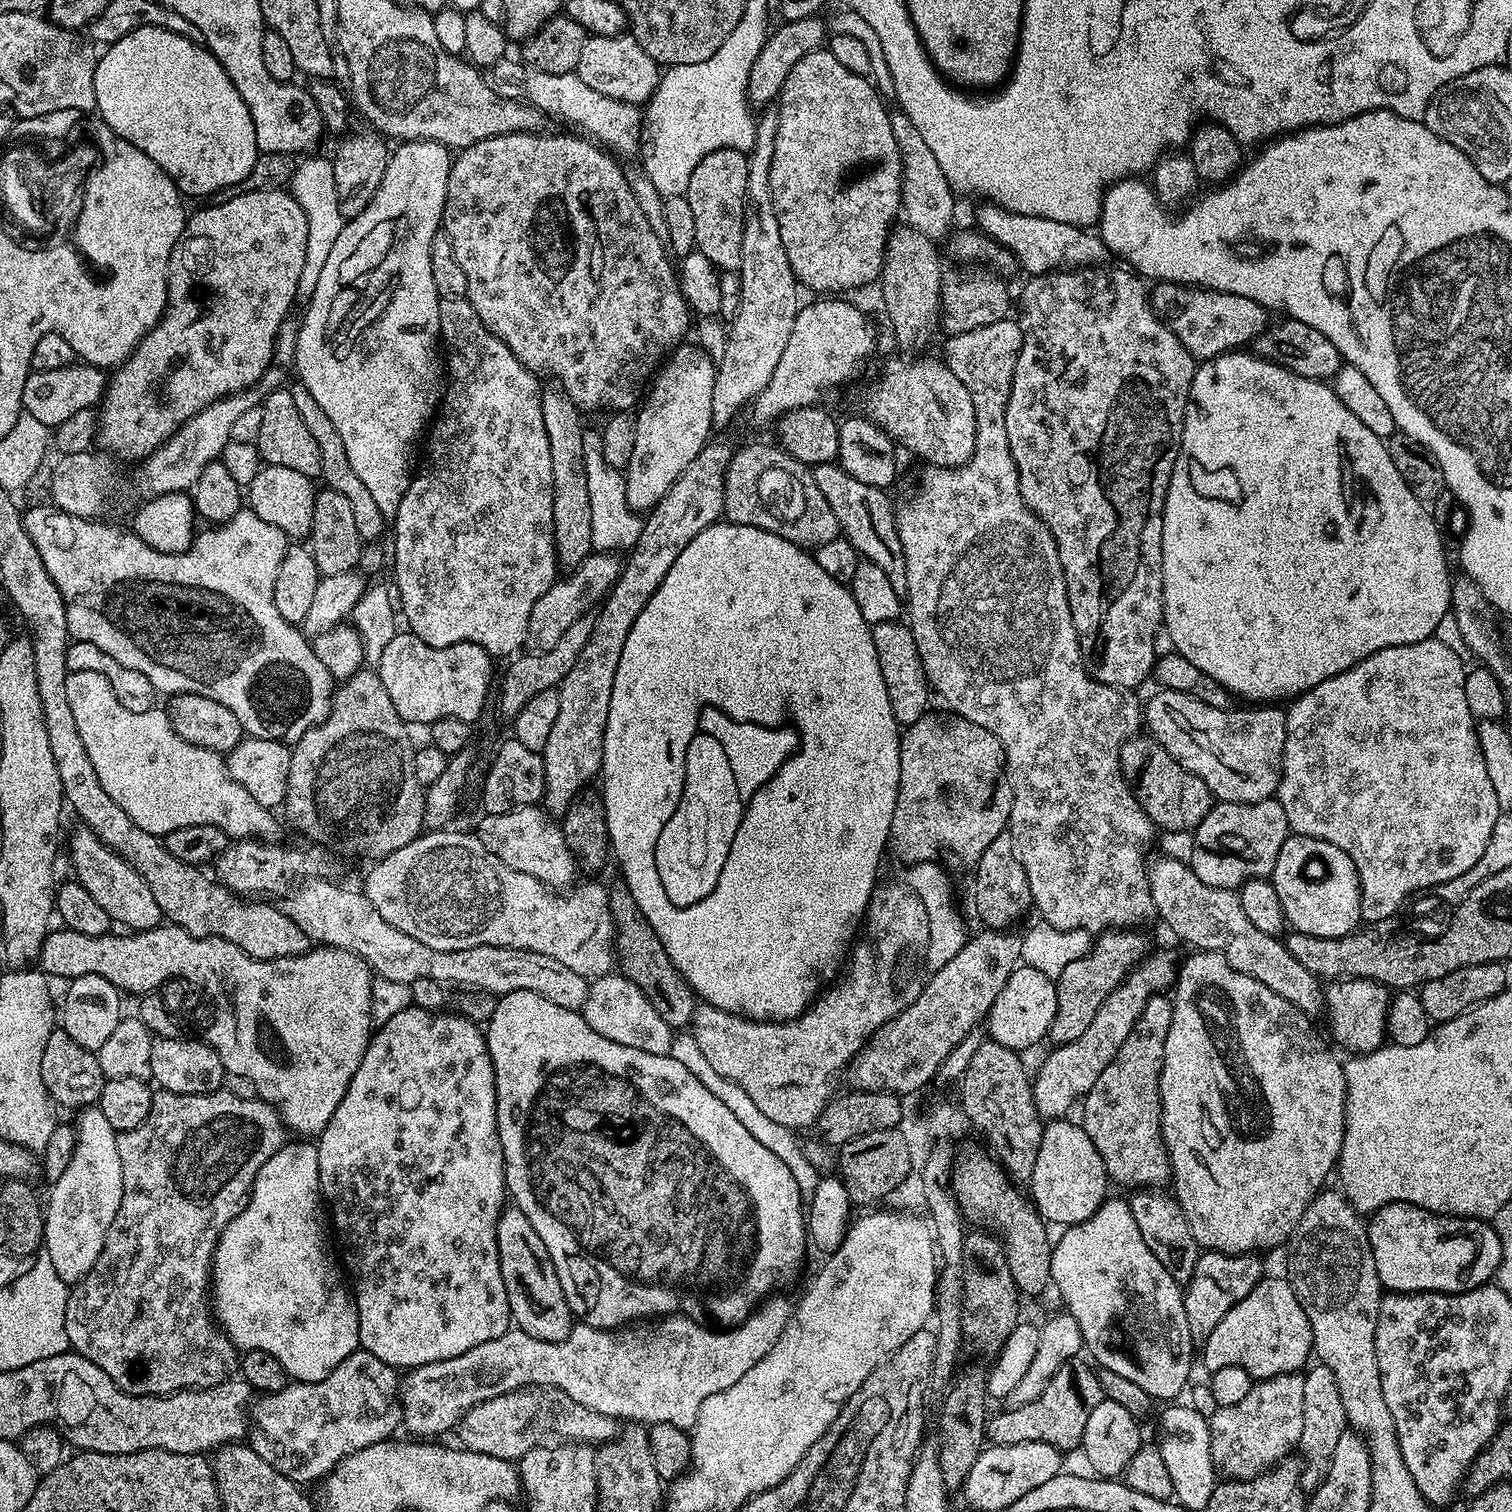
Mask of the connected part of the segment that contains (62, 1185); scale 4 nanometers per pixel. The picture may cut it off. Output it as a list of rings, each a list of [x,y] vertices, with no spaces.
[[[89,1106],[79,1113],[74,1120],[76,1129],[76,1145],[70,1158],[70,1166],[62,1174],[62,1178],[51,1181],[52,1193],[46,1196],[46,1211],[44,1213],[43,1251],[54,1262],[54,1270],[58,1270],[58,1278],[62,1278],[69,1286],[80,1283],[94,1262],[98,1262],[98,1254],[102,1254],[102,1246],[106,1242],[106,1234],[122,1206],[122,1158],[118,1158],[118,1133],[102,1114],[99,1106]]]

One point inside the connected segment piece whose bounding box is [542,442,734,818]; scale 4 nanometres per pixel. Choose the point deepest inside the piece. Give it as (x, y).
(573, 753)

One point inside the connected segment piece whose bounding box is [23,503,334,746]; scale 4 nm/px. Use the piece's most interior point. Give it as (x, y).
(203, 621)

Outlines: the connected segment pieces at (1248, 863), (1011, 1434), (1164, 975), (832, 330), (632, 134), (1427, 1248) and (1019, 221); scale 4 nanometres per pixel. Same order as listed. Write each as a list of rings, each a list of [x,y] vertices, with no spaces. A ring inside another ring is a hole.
[[[1273,798],[1239,804],[1238,802],[1216,802],[1192,832],[1192,869],[1206,886],[1239,889],[1248,880],[1262,880],[1271,877],[1274,862],[1278,862],[1278,850],[1286,842],[1290,829],[1286,822],[1286,810],[1280,801]]]
[[[1077,1358],[1065,1362],[1058,1370],[1058,1374],[1054,1374],[1054,1378],[1050,1378],[1050,1386],[1046,1386],[1046,1390],[1042,1390],[1041,1396],[1034,1398],[1034,1402],[1026,1402],[1026,1406],[1018,1406],[1017,1408],[1005,1407],[1004,1412],[998,1413],[997,1416],[993,1415],[988,1421],[987,1439],[993,1445],[1044,1442],[1061,1450],[1067,1450],[1067,1448],[1079,1449],[1084,1443],[1086,1421],[1090,1418],[1094,1406],[1098,1406],[1106,1399],[1097,1376],[1097,1369],[1091,1363],[1088,1363],[1089,1365],[1083,1364],[1082,1361],[1083,1359]]]
[[[1156,952],[1144,957],[1128,977],[1098,1006],[1098,1014],[1094,1014],[1094,1022],[1074,1042],[1057,1044],[1052,1053],[1044,1060],[1044,1065],[1034,1072],[1032,1080],[1032,1097],[1038,1114],[1045,1120],[1064,1118],[1069,1115],[1072,1103],[1079,1101],[1088,1093],[1090,1086],[1098,1082],[1098,1074],[1110,1066],[1114,1054],[1130,1038],[1130,1030],[1134,1030],[1134,1022],[1146,1010],[1146,1002],[1152,996],[1167,993],[1175,985],[1178,975],[1178,960],[1172,952]]]
[[[816,298],[813,304],[808,304],[797,311],[794,318],[794,330],[790,330],[790,338],[786,342],[786,350],[782,350],[782,358],[778,358],[778,366],[774,366],[774,378],[755,400],[751,401],[752,420],[756,424],[768,424],[780,419],[790,410],[810,408],[821,403],[827,392],[840,388],[856,372],[856,367],[876,348],[876,332],[868,321],[868,316],[860,308],[847,304],[844,298]]]
[[[527,71],[524,92],[529,103],[535,105],[544,115],[560,118],[582,128],[581,131],[606,145],[611,151],[632,155],[639,151],[643,128],[641,109],[635,104],[599,94],[598,90],[591,89],[586,82],[578,78],[576,73],[545,74],[541,71]]]
[[[1387,1204],[1371,1213],[1366,1227],[1378,1278],[1388,1292],[1465,1292],[1480,1287],[1481,1277],[1464,1276],[1464,1271],[1476,1260],[1476,1235],[1482,1228],[1481,1221],[1463,1216],[1442,1216],[1413,1204]]]
[[[984,202],[981,205],[976,212],[975,227],[1006,250],[1010,250],[1017,265],[1021,269],[1025,268],[1029,277],[1066,268],[1090,268],[1109,263],[1110,253],[1106,242],[1095,231],[1066,222],[1054,222],[1041,216],[1007,212],[1005,208],[991,202]]]

